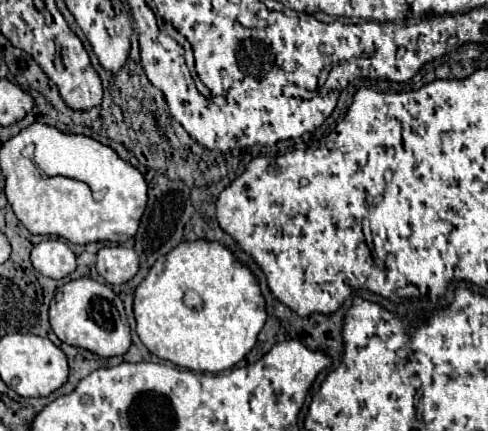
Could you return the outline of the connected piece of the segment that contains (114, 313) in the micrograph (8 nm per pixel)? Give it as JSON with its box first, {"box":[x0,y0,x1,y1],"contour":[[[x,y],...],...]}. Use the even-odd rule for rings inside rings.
{"box":[50,279,130,357],"contour":[[[76,279],[56,291],[50,305],[50,325],[62,343],[88,349],[100,357],[124,355],[130,347],[130,327],[120,297],[94,279]]]}

